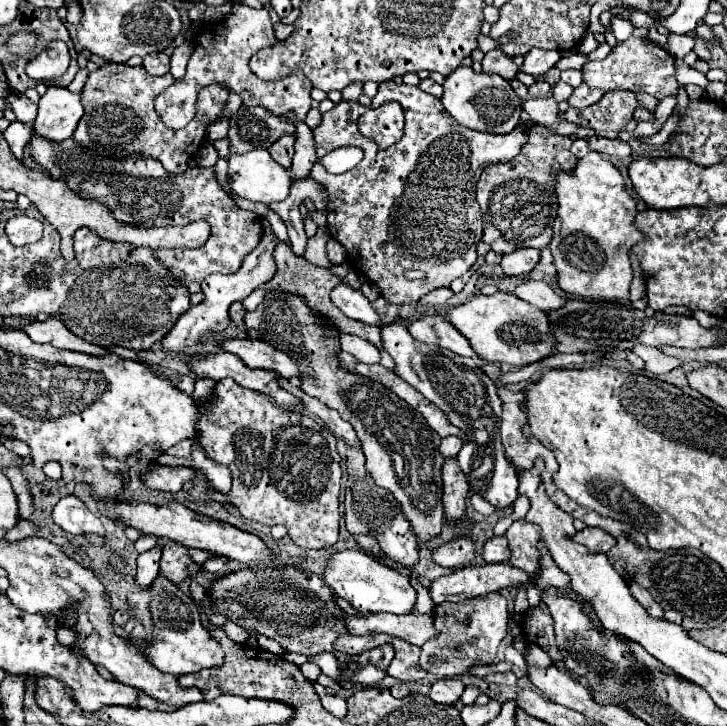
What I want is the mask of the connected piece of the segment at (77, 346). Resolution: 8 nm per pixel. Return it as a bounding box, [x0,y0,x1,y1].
[22,320,112,356]

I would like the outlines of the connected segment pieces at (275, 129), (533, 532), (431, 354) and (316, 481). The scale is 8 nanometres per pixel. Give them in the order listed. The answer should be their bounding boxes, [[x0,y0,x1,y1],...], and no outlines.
[[230,106,294,154],[506,520,540,578],[332,284,518,508],[198,378,342,548]]

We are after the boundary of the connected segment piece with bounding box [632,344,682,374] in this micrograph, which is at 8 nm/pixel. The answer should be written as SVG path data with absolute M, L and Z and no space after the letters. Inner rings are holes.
M636 344L632 348L632 352L638 354L646 362L646 368L654 374L664 374L664 372L674 370L676 366L682 366L678 360L672 360L672 358L664 356L658 348L650 348L650 346L644 346L644 344Z

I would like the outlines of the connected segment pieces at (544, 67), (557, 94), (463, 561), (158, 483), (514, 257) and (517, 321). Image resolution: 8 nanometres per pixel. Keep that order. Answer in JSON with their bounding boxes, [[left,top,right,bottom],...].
[[522,48,560,76],[552,82,572,104],[430,536,476,570],[144,466,194,492],[502,250,540,276],[444,292,556,368]]

